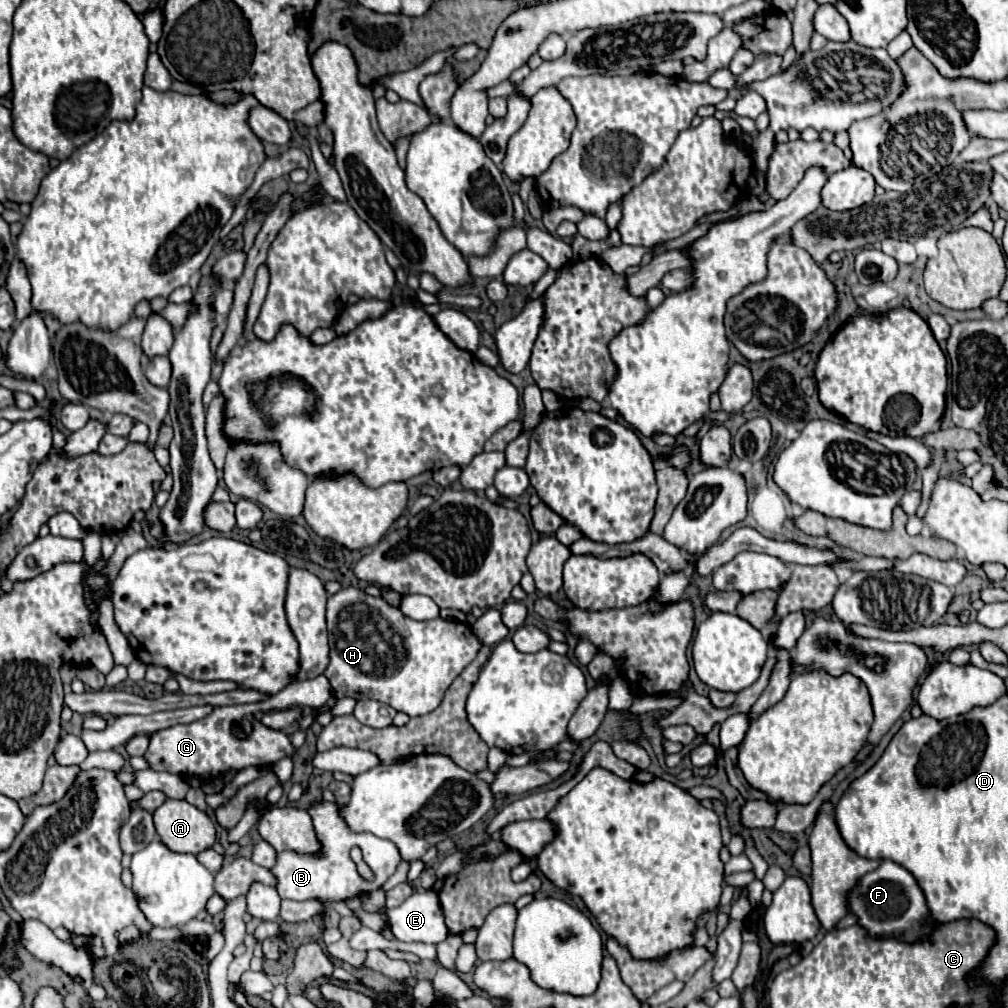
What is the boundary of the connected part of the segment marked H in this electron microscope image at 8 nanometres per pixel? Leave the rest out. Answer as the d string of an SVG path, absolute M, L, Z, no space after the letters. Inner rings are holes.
M344 588L328 598L326 610L328 622L328 642L330 642L330 664L324 676L330 680L334 696L350 696L354 700L374 698L378 702L390 704L408 716L422 716L440 706L446 690L454 678L476 658L480 650L480 640L474 636L468 624L436 620L412 620L404 616L398 608L386 604L382 598L368 596L360 588Z

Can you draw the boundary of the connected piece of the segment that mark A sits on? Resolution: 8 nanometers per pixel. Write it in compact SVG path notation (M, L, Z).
M166 800L154 812L160 840L174 852L200 854L216 842L216 822L186 800Z

